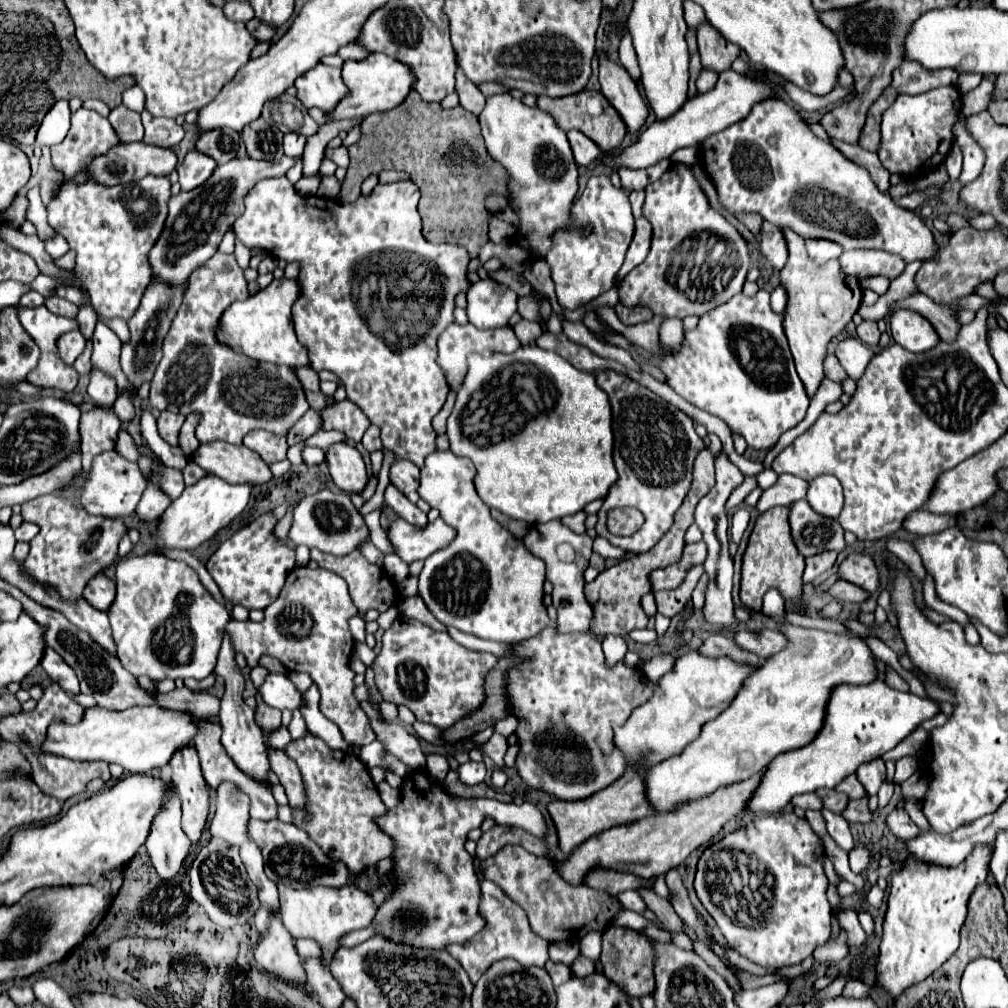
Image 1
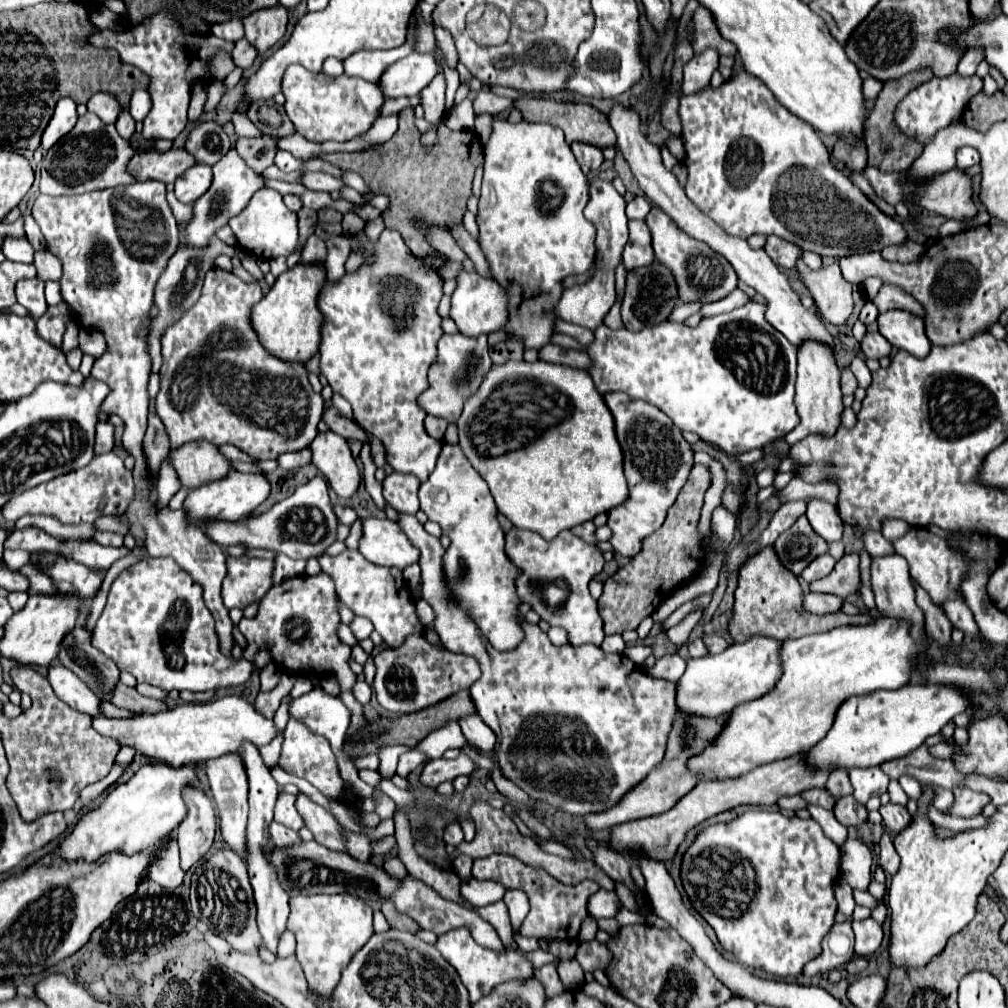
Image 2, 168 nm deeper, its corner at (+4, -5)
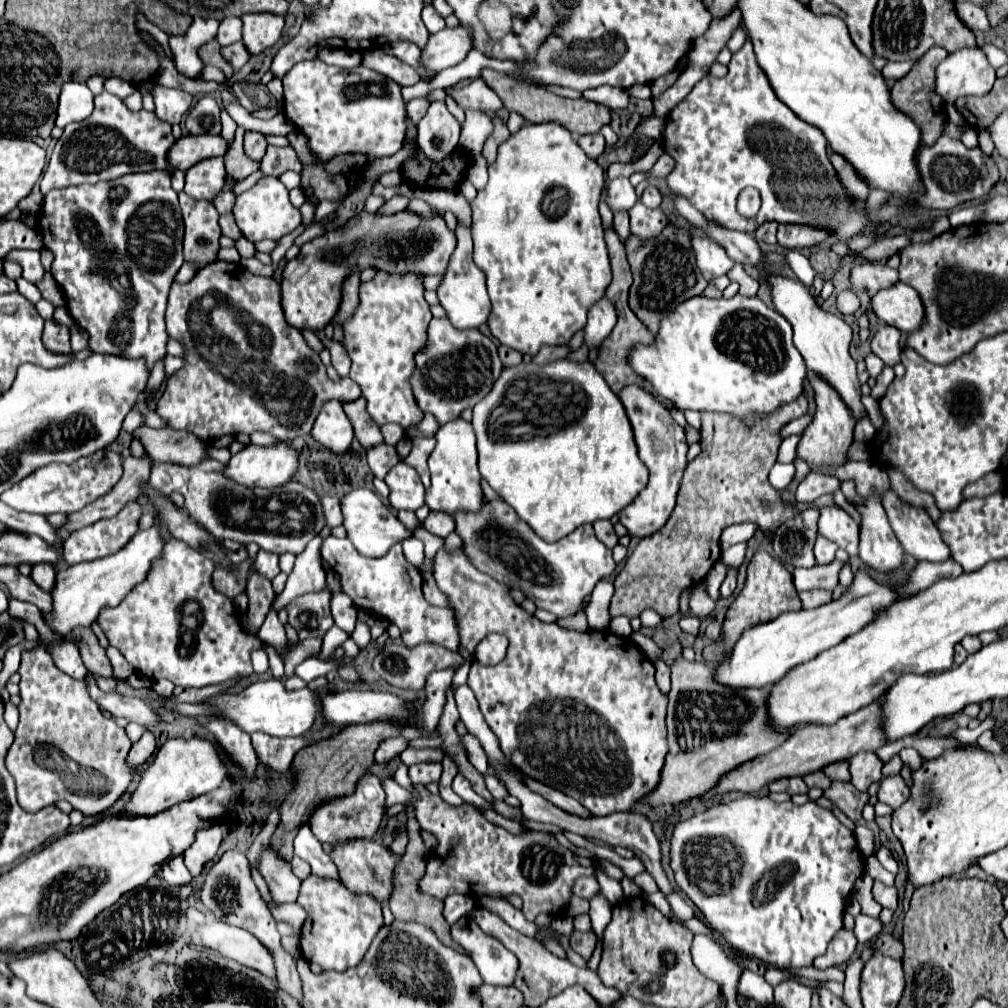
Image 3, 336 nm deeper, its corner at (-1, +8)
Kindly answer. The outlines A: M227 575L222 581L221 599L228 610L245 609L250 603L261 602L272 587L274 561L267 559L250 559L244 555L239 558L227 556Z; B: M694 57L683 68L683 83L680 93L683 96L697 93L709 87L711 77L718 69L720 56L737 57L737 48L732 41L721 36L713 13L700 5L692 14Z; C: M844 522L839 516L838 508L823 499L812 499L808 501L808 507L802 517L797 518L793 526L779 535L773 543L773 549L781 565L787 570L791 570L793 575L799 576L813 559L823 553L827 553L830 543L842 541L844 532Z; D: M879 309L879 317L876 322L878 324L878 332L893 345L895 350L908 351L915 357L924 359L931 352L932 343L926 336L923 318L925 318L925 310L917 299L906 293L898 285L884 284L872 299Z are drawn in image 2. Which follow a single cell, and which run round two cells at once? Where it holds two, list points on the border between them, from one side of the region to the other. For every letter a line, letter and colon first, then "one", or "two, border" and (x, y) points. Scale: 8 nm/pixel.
A: one
B: two, border (694, 54), (705, 48), (713, 47), (719, 56)
C: two, border (803, 514), (806, 516), (812, 529), (828, 544)
D: two, border (879, 313), (890, 308), (903, 308), (922, 318)

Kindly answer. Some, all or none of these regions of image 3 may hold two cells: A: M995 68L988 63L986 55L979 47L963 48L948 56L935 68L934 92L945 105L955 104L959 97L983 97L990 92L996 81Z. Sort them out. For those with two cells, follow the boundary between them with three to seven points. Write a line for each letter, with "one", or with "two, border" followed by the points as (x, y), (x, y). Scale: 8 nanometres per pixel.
A: one

